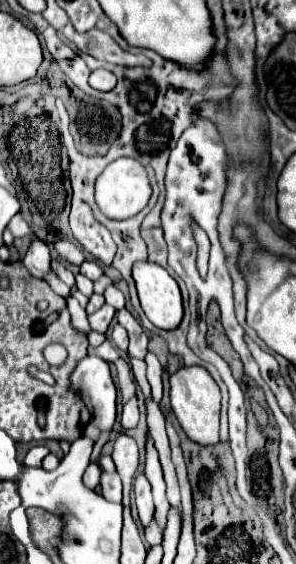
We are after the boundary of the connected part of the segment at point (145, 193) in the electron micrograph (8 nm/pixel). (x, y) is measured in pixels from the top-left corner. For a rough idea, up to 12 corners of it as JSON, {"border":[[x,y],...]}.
{"border":[[116,159],[96,181],[110,219],[130,219],[152,195],[136,159]]}

